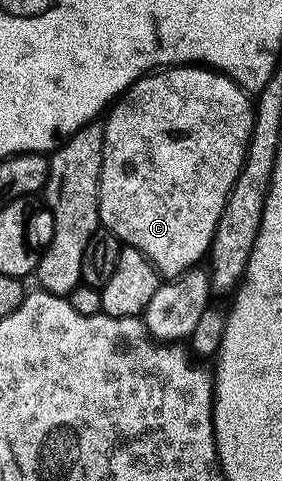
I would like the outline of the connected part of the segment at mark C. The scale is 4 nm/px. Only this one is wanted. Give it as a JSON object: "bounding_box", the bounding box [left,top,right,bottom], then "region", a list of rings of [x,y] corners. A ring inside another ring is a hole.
{"bounding_box":[101,66,255,278],"region":[[[170,66],[165,70],[147,74],[125,93],[124,98],[109,109],[110,121],[105,121],[106,141],[104,142],[104,162],[102,163],[102,209],[101,227],[107,232],[116,234],[123,245],[140,250],[154,263],[159,276],[173,278],[182,276],[185,272],[199,267],[209,257],[210,247],[216,234],[216,226],[222,217],[224,206],[228,202],[239,174],[242,172],[243,162],[246,160],[246,150],[250,136],[254,132],[255,111],[253,105],[246,100],[238,100],[239,93],[226,92],[222,86],[217,86],[219,77],[198,66]]]}

